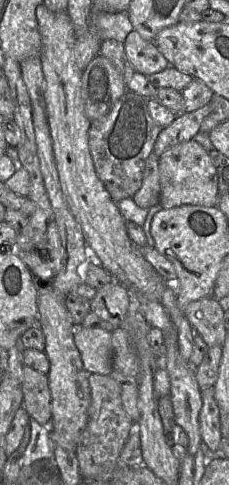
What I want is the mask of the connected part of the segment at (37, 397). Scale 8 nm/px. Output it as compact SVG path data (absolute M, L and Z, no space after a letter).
M23 364L22 393L22 407L30 418L34 418L41 425L48 423L52 418L48 376Z

